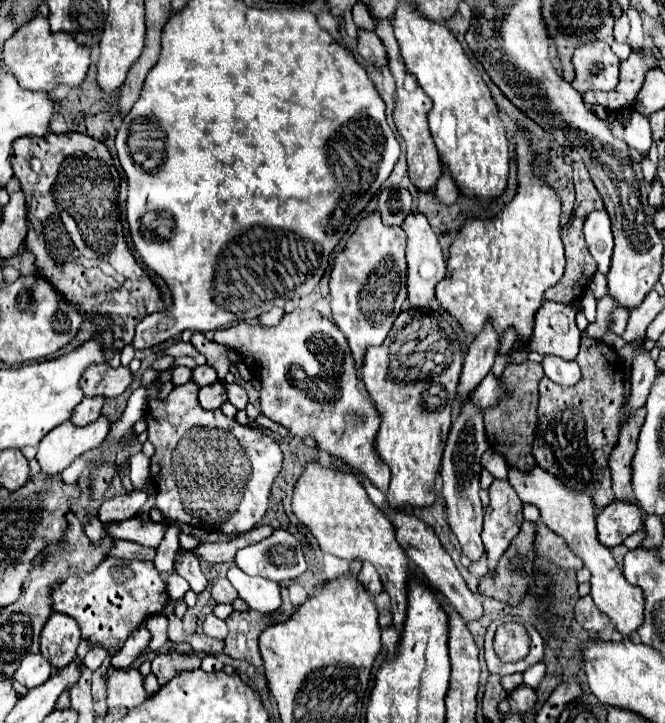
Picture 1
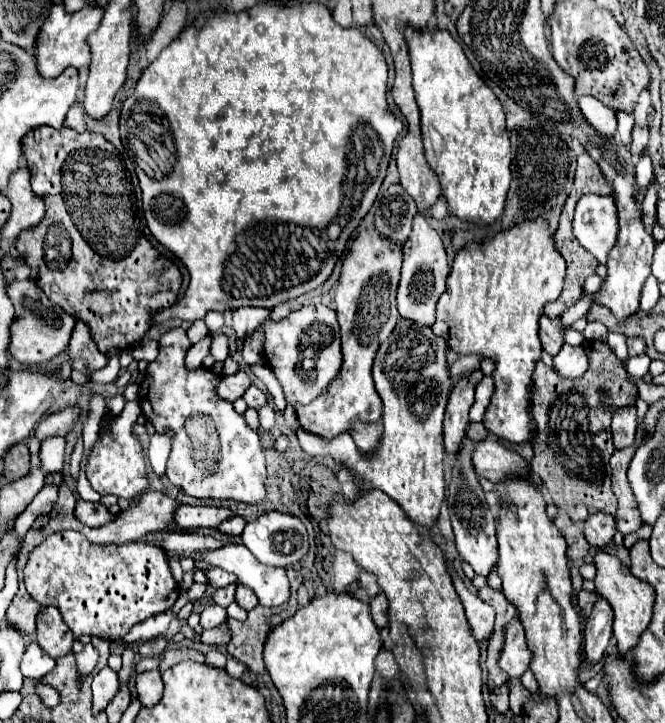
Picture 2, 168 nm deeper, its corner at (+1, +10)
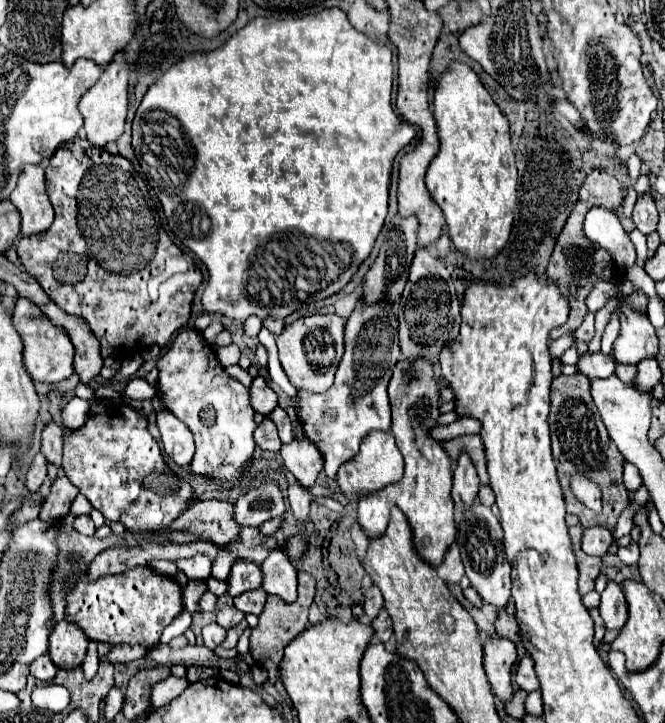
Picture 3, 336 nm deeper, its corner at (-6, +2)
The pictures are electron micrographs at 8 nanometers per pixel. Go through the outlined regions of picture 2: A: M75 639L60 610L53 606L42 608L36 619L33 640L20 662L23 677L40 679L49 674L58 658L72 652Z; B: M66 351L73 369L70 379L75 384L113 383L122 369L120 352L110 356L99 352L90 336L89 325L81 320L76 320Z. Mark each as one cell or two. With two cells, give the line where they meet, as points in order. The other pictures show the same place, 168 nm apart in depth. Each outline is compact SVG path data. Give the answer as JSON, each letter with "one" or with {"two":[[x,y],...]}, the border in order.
{"A":{"two":[[33,640],[44,651],[55,661]]},"B":{"two":[[109,356],[103,367],[95,370],[90,375],[89,379],[91,381]]}}

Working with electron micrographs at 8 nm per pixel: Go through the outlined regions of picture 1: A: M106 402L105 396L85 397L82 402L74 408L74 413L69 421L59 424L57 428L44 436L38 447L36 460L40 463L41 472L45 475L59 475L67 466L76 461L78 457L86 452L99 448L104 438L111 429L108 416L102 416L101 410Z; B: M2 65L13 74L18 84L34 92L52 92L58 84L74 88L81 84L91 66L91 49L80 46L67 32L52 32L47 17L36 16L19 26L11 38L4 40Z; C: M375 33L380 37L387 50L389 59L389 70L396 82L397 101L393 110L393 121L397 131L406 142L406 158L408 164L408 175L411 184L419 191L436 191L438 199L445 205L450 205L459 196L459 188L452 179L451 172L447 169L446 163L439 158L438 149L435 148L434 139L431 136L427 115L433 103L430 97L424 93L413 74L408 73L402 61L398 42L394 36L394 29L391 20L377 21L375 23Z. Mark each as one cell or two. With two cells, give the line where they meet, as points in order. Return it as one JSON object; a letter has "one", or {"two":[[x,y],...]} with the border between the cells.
{"A":{"two":[[101,415],[94,421],[81,426],[68,421]]},"B":"one","C":{"two":[[442,162],[438,176],[434,189]]}}

